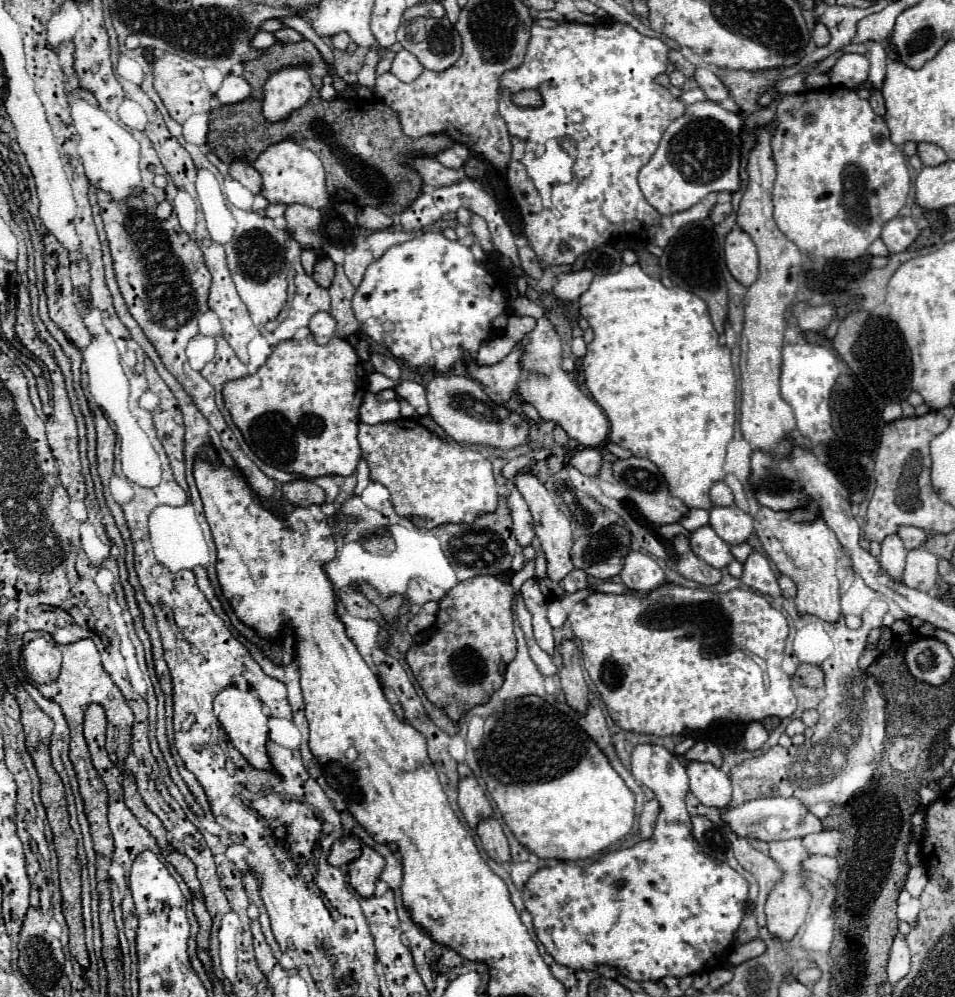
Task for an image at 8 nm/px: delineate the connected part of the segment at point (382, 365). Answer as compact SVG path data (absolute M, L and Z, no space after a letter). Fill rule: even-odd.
M371 353L371 363L375 367L375 371L387 375L389 379L399 379L401 371L399 371L399 365L393 357L389 355L381 355L381 353Z

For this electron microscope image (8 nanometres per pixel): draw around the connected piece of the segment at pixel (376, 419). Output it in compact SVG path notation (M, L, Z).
M367 393L363 399L363 405L359 409L359 419L363 423L385 423L385 421L397 421L401 417L399 413L399 401L379 401L373 393Z

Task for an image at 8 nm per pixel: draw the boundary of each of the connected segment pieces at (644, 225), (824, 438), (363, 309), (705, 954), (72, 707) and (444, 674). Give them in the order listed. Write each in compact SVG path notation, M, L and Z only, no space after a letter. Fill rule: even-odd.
M565 21L565 23L561 23L561 25L557 25L557 27L551 27L551 29L539 27L537 23L531 27L531 39L529 39L529 47L527 47L527 53L525 53L523 65L521 65L519 69L515 69L515 71L507 71L507 73L501 77L499 113L501 113L501 117L505 119L505 123L507 123L507 127L509 127L511 145L513 145L511 157L513 157L515 161L519 161L519 159L523 157L523 153L529 153L529 151L535 153L535 149L541 149L541 143L545 143L547 139L559 139L559 141L563 143L563 147L577 159L575 165L573 165L573 179L571 179L569 183L555 181L555 183L551 185L551 189L547 189L547 193L541 193L541 189L537 189L542 199L542 205L545 207L544 210L546 210L547 213L536 213L524 219L524 235L527 235L531 247L535 249L535 253L537 253L537 257L539 257L541 261L545 261L545 263L549 263L549 265L575 263L575 259L577 259L581 253L587 253L587 251L591 251L591 249L595 249L595 247L599 247L599 245L603 245L603 243L607 243L607 241L611 241L611 239L615 239L615 237L619 237L619 235L625 235L625 233L637 233L637 235L641 235L643 239L647 239L647 241L651 241L651 243L655 243L655 245L659 245L659 247L665 247L665 245L677 235L677 231L679 231L683 225L693 223L693 221L697 221L697 219L705 219L705 217L709 215L709 209L715 205L715 197L717 197L715 193L709 193L705 199L701 199L701 201L699 201L697 205L693 205L691 209L685 209L685 211L679 211L679 213L673 213L673 215L661 215L661 213L657 213L657 211L647 203L647 199L643 197L643 193L641 193L641 189L639 189L639 183L637 183L637 175L639 175L641 167L643 167L643 165L653 157L653 153L657 151L657 145L659 145L659 141L661 141L665 129L667 129L677 117L681 117L681 115L685 113L683 101L679 101L677 97L673 97L673 95L669 93L669 89L665 89L665 87L661 87L659 83L655 83L655 77L657 77L659 73L667 71L667 67L669 67L667 55L669 55L669 45L667 45L663 39L659 39L659 37L645 37L645 35L641 35L637 29L633 29L629 23L621 23L621 21L609 23L609 25L603 25L603 23L601 23L601 25L583 25L583 23L569 23L569 21ZM523 89L537 89L537 91L541 93L543 105L541 105L541 107L517 107L517 105L513 105L511 95L517 93L517 91L523 91ZM561 245L567 245L567 251L561 251L561 249L559 249Z
M795 343L783 347L783 367L781 367L781 397L793 407L797 429L811 439L813 445L829 443L835 439L831 429L831 389L839 377L839 363L831 349L811 343Z
M427 231L389 247L367 267L365 277L353 295L353 313L361 331L377 345L385 347L395 359L407 363L415 371L449 373L457 361L465 361L465 353L469 355L469 361L477 357L481 343L493 335L493 319L509 313L509 299L505 281L477 263L469 247L445 239L443 233Z
M651 743L637 745L633 749L633 753L631 753L633 777L641 785L647 785L649 789L653 789L655 799L661 803L661 813L659 813L659 819L657 819L653 835L649 839L645 839L645 841L639 841L637 845L633 845L629 849L619 849L619 851L613 851L613 853L605 853L601 859L597 859L597 861L593 861L589 865L573 865L571 867L567 863L557 863L553 867L543 867L527 881L527 885L523 889L525 907L535 919L535 933L537 933L539 941L547 947L547 951L553 955L553 959L559 965L567 965L571 969L589 969L589 971L597 969L599 965L609 965L609 967L617 969L621 975L625 975L625 977L629 977L633 981L659 981L663 977L681 979L681 977L687 977L687 975L693 975L693 973L699 973L699 971L715 969L715 967L719 967L723 963L725 953L727 953L727 949L729 949L729 945L733 941L733 935L739 929L739 923L741 923L743 913L745 913L747 881L735 869L731 869L725 861L719 861L719 859L713 859L713 857L705 855L701 851L699 843L695 841L691 819L689 819L689 813L685 809L685 795L689 791L689 781L687 781L685 765L681 765L681 763L683 763L681 757L677 757L675 753L671 753L669 749L665 749L661 745L651 745Z
M81 639L77 643L69 643L69 645L61 645L61 653L63 653L63 665L61 665L61 673L55 681L51 681L49 685L39 685L37 689L47 697L53 699L61 705L69 729L71 723L83 723L83 711L91 705L91 703L99 703L105 707L107 713L107 753L113 761L125 761L127 751L131 747L131 725L133 725L133 711L127 705L123 693L119 691L119 687L111 681L111 677L105 673L103 665L101 665L101 657L99 651L95 647L95 643L91 639Z
M493 575L471 577L457 583L441 601L435 621L435 633L425 643L415 643L407 651L407 663L413 669L417 683L423 687L427 699L445 709L453 721L459 721L471 707L485 703L501 685L503 671L515 657L515 633L513 633L513 599L509 585Z

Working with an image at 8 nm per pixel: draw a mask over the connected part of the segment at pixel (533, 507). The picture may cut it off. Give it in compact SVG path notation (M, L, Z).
M531 473L517 475L517 489L523 495L523 499L527 501L529 511L533 515L535 533L537 533L537 537L541 541L541 549L543 549L545 559L547 559L547 577L553 579L553 581L563 581L563 577L573 571L573 561L571 561L573 537L571 537L569 519L559 511L559 507L555 505L555 501L551 499L547 489L543 487L543 483L535 475L531 475Z

